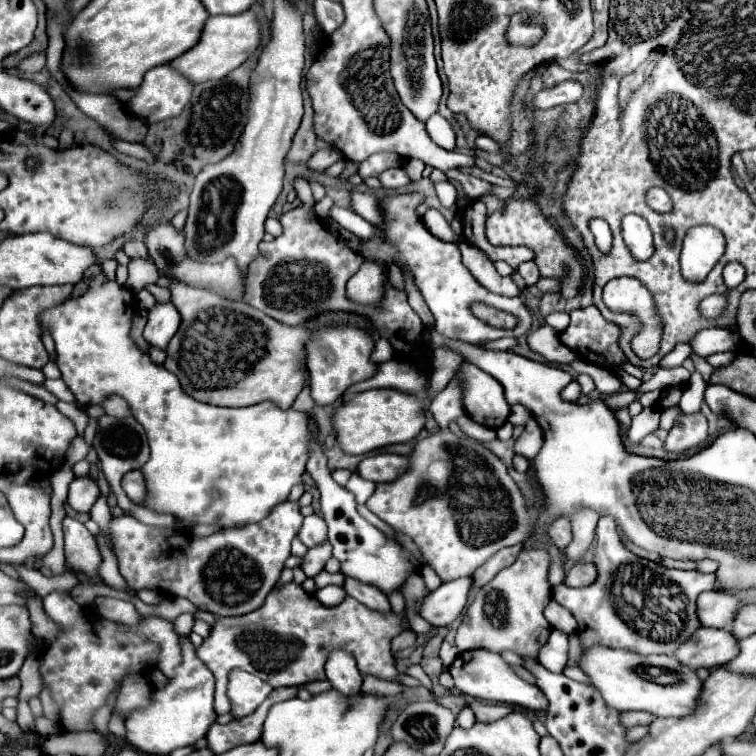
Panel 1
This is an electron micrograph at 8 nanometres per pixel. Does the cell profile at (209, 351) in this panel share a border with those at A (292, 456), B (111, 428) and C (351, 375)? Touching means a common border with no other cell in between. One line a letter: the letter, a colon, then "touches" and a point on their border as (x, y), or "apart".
A: touches (220, 405)
B: apart
C: touches (306, 350)

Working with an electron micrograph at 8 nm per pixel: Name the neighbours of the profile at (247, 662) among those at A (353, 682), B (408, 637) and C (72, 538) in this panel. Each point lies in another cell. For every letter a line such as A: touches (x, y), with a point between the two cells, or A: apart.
A: touches (350, 652)
B: touches (394, 638)
C: apart

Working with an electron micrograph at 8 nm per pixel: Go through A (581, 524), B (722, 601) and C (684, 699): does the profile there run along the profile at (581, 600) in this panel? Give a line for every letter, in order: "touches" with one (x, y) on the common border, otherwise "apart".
A: touches (595, 528)
B: touches (696, 604)
C: touches (628, 650)

